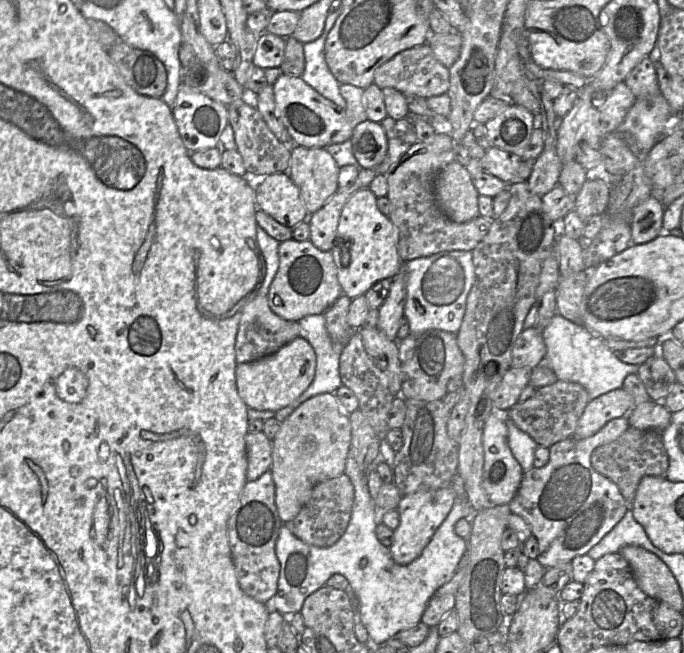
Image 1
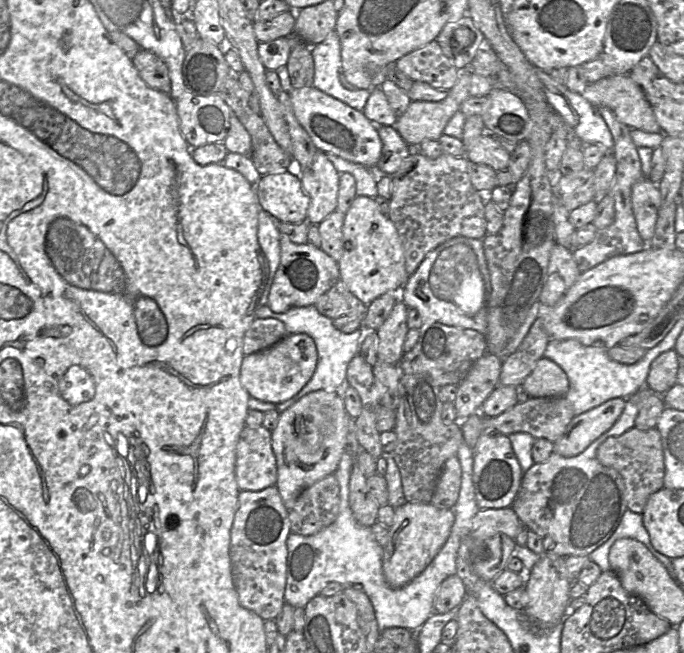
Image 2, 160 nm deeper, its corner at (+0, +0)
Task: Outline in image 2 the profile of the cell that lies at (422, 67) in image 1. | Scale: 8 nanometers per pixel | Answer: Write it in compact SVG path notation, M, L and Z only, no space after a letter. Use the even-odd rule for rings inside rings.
M436 40L404 55L395 64L412 81L448 91L454 87L460 74Z

